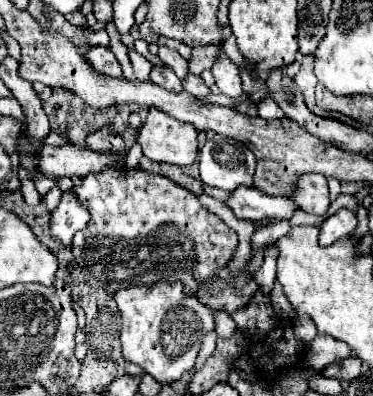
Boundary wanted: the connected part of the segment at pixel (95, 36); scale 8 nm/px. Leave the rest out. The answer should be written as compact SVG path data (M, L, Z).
M84 29L84 33L86 33L86 37L90 39L90 43L92 45L102 45L102 47L108 47L110 49L110 37L108 37L108 33L106 31L90 31L90 29Z

